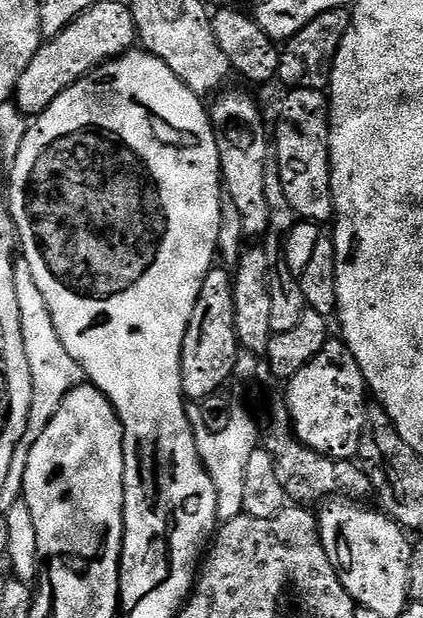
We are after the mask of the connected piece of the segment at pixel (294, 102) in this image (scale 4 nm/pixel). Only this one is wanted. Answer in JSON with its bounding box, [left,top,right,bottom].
[273,89,335,223]

